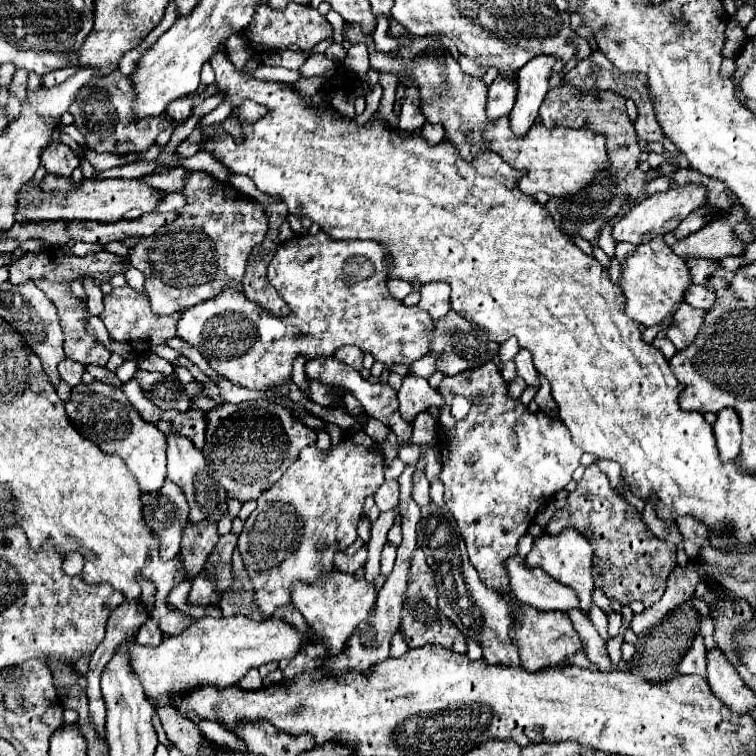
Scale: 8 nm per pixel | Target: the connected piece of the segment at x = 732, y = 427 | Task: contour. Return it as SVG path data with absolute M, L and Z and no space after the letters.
M722 409L714 423L716 447L720 461L736 461L740 453L740 419L734 409Z

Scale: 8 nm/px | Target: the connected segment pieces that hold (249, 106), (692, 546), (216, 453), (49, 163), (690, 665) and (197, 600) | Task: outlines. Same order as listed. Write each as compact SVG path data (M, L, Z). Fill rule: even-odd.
M242 101L242 105L236 107L234 113L242 121L258 121L266 113L266 107L260 103L254 103L254 101Z
M678 517L676 525L682 533L682 543L688 557L694 559L704 539L708 539L708 527L702 521L696 521L696 517Z
M264 399L246 403L224 403L206 413L206 445L202 449L216 481L226 489L228 497L240 503L258 499L274 485L284 471L296 461L298 453L316 441L316 433L292 417L292 413Z
M64 143L48 145L48 149L44 149L44 153L40 157L42 157L42 165L46 167L48 173L62 175L62 177L70 177L80 161L80 157Z
M696 635L692 647L684 655L684 659L680 661L678 671L680 673L696 673L696 675L704 677L704 673L706 673L706 647L702 643L702 637Z
M198 575L194 581L192 581L192 591L190 591L190 597L188 601L192 605L214 605L216 603L216 593L214 593L214 585L212 581L208 581L208 575Z

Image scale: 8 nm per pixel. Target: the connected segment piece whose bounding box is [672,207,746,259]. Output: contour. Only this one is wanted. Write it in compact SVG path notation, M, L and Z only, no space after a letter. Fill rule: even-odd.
M732 207L720 213L706 227L676 241L672 245L672 251L676 251L676 255L680 255L682 259L688 259L688 257L722 259L728 255L744 255L746 245L736 237L736 231L734 231L734 227L744 219L746 219L744 209Z

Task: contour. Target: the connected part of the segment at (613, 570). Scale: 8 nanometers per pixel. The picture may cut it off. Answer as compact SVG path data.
M590 465L576 489L568 495L564 509L558 509L544 531L548 535L562 533L562 529L576 529L588 539L594 549L594 585L606 593L608 599L616 599L622 605L642 601L645 607L660 601L666 579L676 567L676 547L656 539L644 525L636 507L610 485L610 479Z

